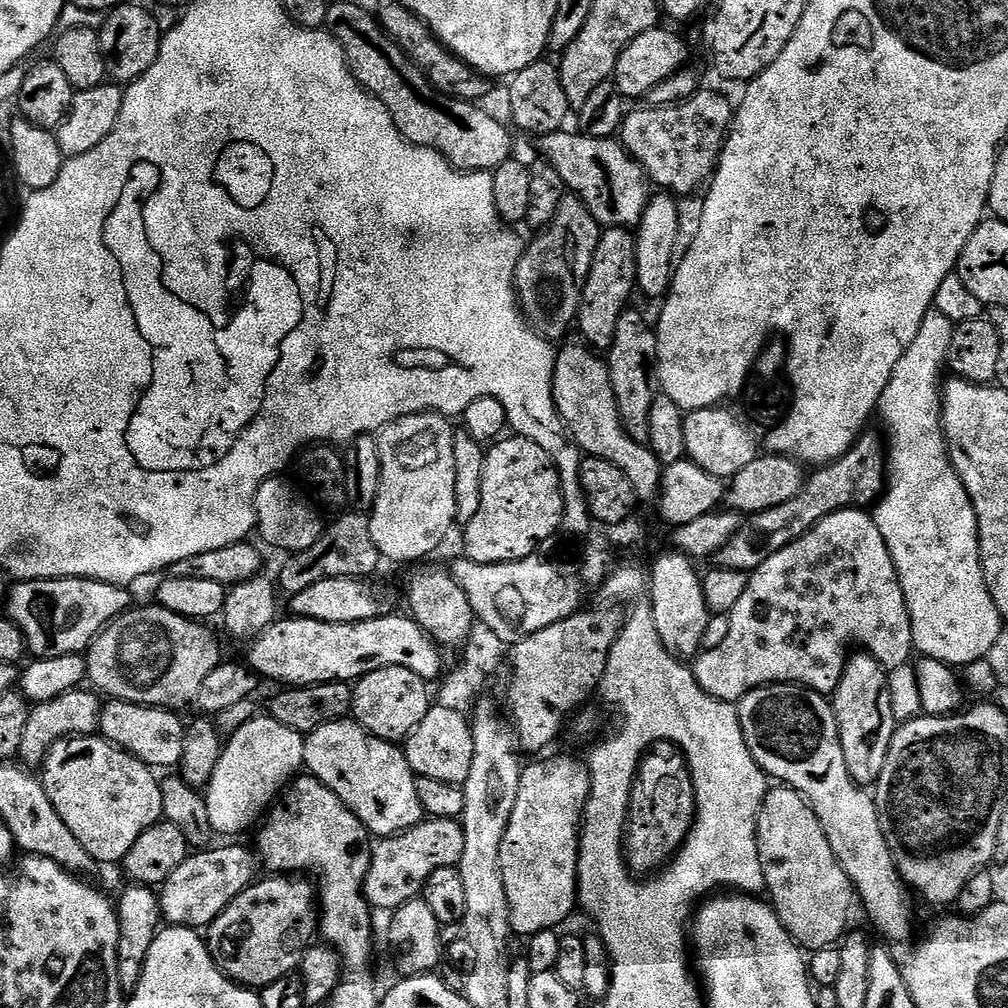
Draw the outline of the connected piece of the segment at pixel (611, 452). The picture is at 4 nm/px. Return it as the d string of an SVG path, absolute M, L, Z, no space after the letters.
M581 341L567 344L557 353L552 393L560 421L567 428L572 443L585 457L602 458L618 466L618 470L630 478L630 486L634 486L637 501L655 501L660 495L660 479L664 476L664 468L651 448L634 442L634 438L626 434L618 414L618 402L610 386L607 363Z

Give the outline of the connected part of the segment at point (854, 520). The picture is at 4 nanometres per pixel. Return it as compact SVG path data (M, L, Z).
M843 508L826 518L822 518L822 522L818 522L802 538L798 538L790 546L778 550L778 554L766 558L766 562L762 562L762 566L758 566L758 570L750 573L748 585L742 593L742 599L738 602L738 606L734 606L732 612L727 613L727 617L730 622L730 634L726 634L726 642L722 642L722 646L717 648L701 651L695 657L691 670L696 675L698 686L702 690L706 690L706 694L710 694L719 700L725 700L730 705L735 705L746 694L753 692L755 688L765 688L767 684L800 684L804 688L809 688L815 692L835 693L838 682L844 673L844 668L848 665L850 659L848 647L851 644L857 644L860 647L857 649L863 650L869 656L873 656L885 670L907 664L914 656L912 623L908 613L908 603L902 594L900 575L896 573L896 567L890 558L890 550L878 530L875 519L867 511L859 508Z

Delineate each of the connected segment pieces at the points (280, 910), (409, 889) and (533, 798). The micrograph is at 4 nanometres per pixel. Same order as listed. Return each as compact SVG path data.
M272 874L267 878L269 880L263 880L263 878L257 879L245 892L238 894L238 898L234 898L234 902L230 902L230 906L226 906L226 910L222 910L222 914L215 922L208 925L206 929L208 952L214 958L216 965L218 965L230 979L253 990L259 990L266 986L270 986L274 982L278 982L278 978L286 978L287 976L293 975L293 973L299 969L302 958L306 954L306 950L313 947L314 941L318 936L318 892L314 887L313 881L308 878L289 878L284 874Z
M426 818L410 830L383 837L372 849L370 870L364 879L364 896L373 909L398 909L423 893L434 870L457 867L462 850L466 850L466 838L459 820Z
M552 756L549 760L540 760L544 758L536 758L532 765L525 767L520 773L520 789L518 790L518 802L514 802L514 814L510 814L510 822L506 826L506 834L502 838L502 846L500 847L500 873L502 874L502 882L506 890L506 898L508 899L508 909L510 910L510 926L515 935L531 938L539 932L559 929L559 924L578 908L578 893L576 890L576 879L578 878L578 858L580 857L580 830L584 823L584 811L588 805L590 798L590 786L592 779L590 778L590 770L587 763L583 759L575 760L572 756Z

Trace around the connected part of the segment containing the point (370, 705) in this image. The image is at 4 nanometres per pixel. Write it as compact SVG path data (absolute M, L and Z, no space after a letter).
M383 668L355 681L352 689L352 716L370 734L393 742L407 741L408 735L426 718L429 681L423 680L414 670Z

